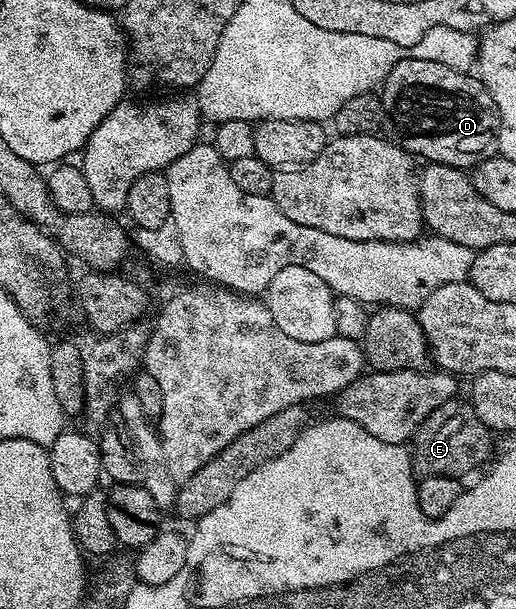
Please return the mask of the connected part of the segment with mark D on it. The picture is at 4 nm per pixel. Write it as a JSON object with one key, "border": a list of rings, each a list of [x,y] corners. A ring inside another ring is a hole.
{"border":[[[404,58],[384,78],[379,91],[384,106],[384,126],[391,141],[425,163],[471,168],[482,160],[497,157],[500,149],[500,109],[479,77],[471,73],[434,64],[434,60]]]}

